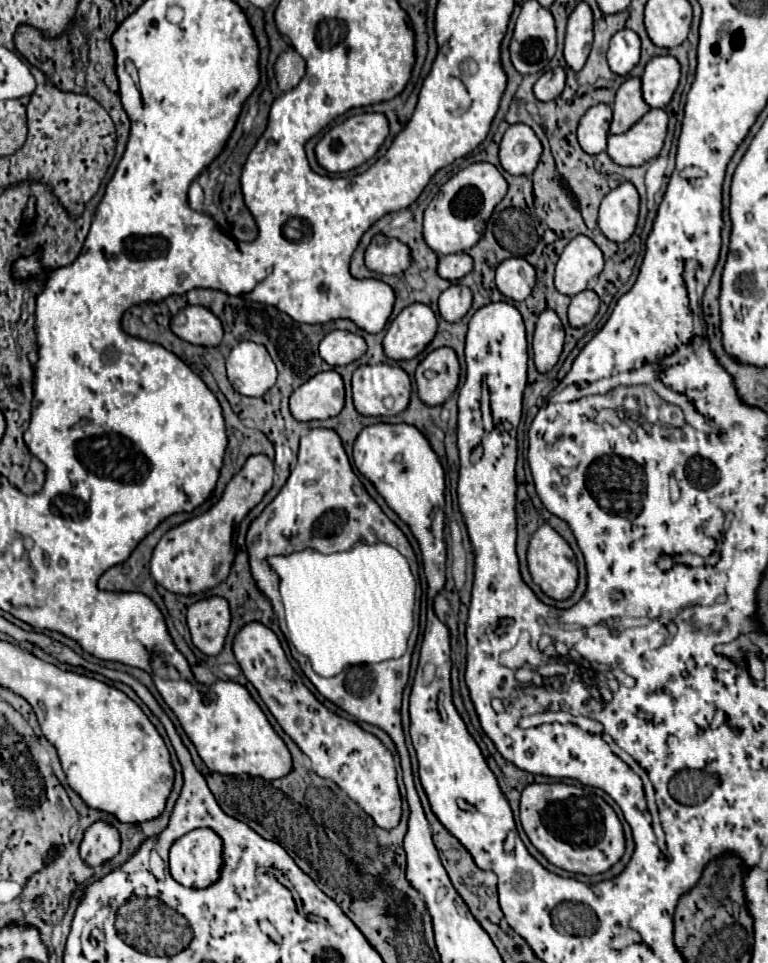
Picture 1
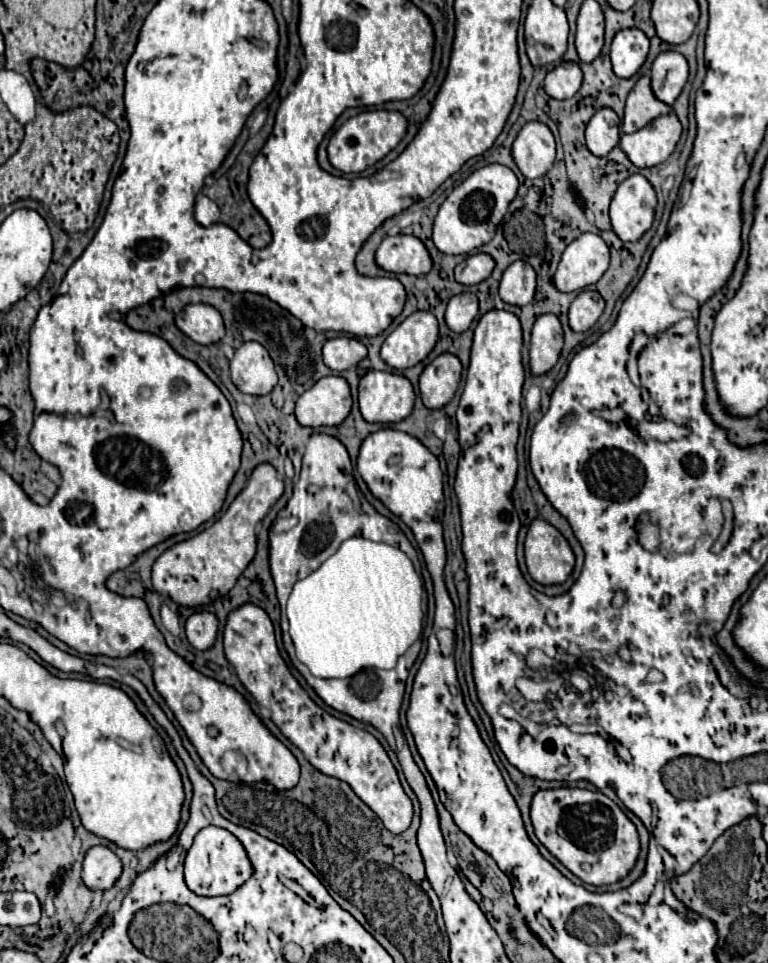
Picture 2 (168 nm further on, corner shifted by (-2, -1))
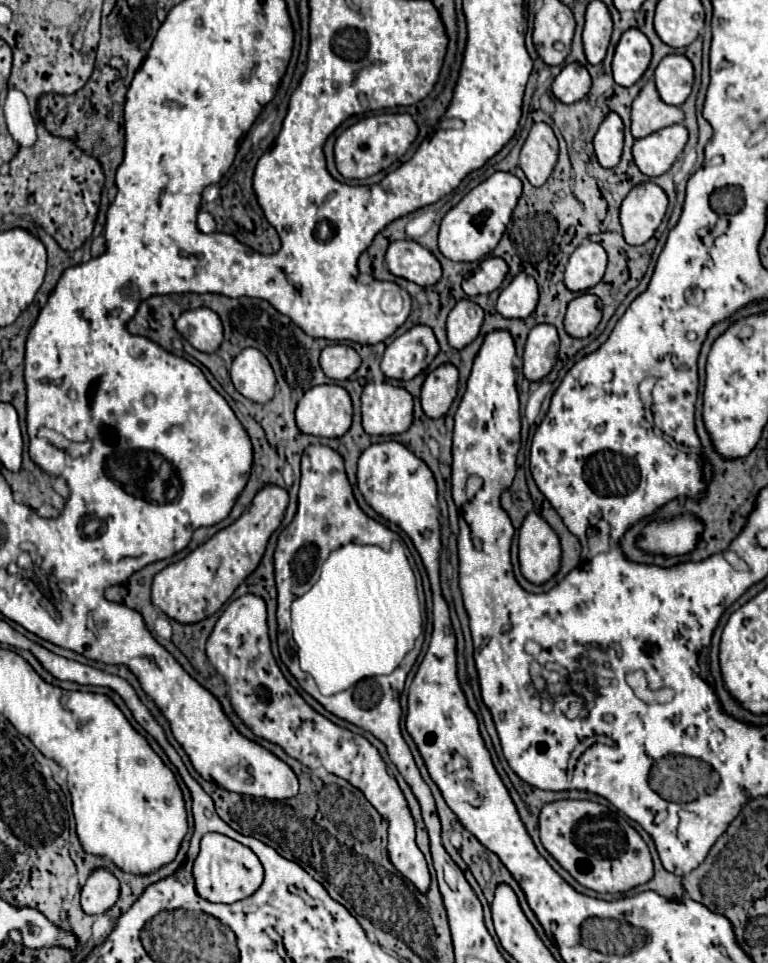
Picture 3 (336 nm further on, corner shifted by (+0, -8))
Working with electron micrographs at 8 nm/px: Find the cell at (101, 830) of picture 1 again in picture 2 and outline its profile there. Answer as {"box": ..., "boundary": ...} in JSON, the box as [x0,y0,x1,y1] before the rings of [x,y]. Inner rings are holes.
{"box":[82,845,122,891],"boundary":[[[96,845],[86,853],[82,879],[88,889],[106,891],[114,887],[120,873],[122,873],[122,863],[108,847]]]}

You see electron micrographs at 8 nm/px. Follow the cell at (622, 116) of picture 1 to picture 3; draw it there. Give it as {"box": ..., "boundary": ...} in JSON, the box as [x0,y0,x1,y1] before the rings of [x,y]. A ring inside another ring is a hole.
{"box":[632,82,684,138],"boundary":[[[648,82],[632,102],[632,136],[644,138],[656,130],[680,124],[684,114],[678,106],[668,106],[660,100],[654,82]]]}

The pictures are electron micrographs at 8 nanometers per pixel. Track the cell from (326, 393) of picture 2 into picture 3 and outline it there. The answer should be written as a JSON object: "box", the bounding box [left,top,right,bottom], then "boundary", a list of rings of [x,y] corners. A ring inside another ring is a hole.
{"box":[296,386,352,438],"boundary":[[[314,386],[296,408],[296,424],[304,434],[336,438],[352,424],[352,400],[342,386]]]}

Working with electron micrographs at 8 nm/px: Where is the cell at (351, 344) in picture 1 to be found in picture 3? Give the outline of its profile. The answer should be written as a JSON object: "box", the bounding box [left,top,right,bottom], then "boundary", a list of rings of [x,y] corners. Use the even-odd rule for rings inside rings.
{"box":[320,344,360,380],"boundary":[[[330,344],[320,354],[320,366],[332,380],[346,380],[358,370],[360,362],[358,352],[346,344]]]}

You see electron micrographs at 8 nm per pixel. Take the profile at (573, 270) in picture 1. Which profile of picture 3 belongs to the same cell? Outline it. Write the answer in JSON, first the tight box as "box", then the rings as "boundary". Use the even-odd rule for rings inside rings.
{"box":[564,240,606,292],"boundary":[[[584,240],[570,256],[564,270],[564,284],[572,292],[584,292],[598,284],[606,270],[606,252],[600,244]]]}

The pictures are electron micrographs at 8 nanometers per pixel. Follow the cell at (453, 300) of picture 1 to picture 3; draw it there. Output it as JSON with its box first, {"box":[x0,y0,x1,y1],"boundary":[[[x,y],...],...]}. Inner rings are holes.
{"box":[446,300,484,348],"boundary":[[[460,300],[448,316],[446,330],[448,330],[448,342],[452,348],[464,348],[468,346],[480,332],[484,320],[482,308],[472,300]]]}

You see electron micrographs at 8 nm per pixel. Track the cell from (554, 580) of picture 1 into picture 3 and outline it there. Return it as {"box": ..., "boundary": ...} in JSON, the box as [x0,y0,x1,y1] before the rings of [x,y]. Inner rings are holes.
{"box":[518,512,560,584],"boundary":[[[530,512],[522,524],[518,548],[522,574],[532,584],[544,584],[560,570],[560,540],[548,522],[536,512]]]}

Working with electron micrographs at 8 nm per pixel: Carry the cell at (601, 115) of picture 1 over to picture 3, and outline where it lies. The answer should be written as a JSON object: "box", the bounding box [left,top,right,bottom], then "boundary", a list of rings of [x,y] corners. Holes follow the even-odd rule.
{"box":[594,112,624,168],"boundary":[[[610,112],[594,136],[594,152],[604,168],[614,168],[620,162],[624,146],[624,124],[618,114]]]}

